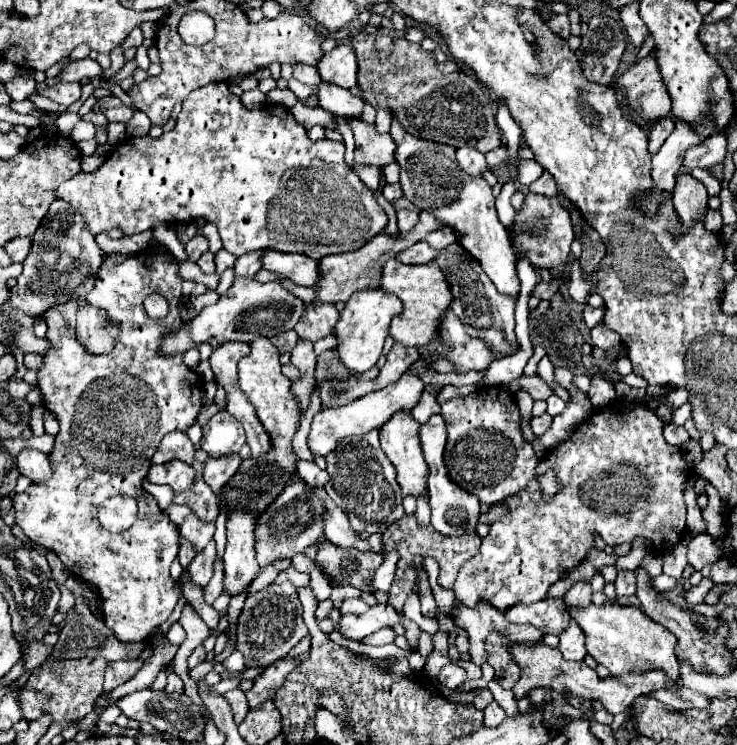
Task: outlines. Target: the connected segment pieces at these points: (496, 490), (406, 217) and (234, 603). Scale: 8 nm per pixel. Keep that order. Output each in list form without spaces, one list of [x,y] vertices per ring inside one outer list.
[[[484,386],[468,394],[466,398],[446,400],[442,404],[442,418],[446,420],[446,428],[448,428],[448,444],[446,444],[446,454],[444,454],[448,474],[460,488],[478,496],[480,502],[492,506],[512,496],[512,492],[518,492],[520,488],[524,488],[524,484],[528,484],[528,480],[536,476],[534,468],[538,464],[538,458],[532,450],[532,444],[526,444],[520,434],[518,404],[506,386]]]
[[[398,210],[398,230],[408,230],[416,224],[418,212],[416,210]]]
[[[247,592],[238,594],[231,598],[228,608],[228,621],[230,624],[236,624],[238,616],[240,615],[242,608],[244,606],[245,598]]]

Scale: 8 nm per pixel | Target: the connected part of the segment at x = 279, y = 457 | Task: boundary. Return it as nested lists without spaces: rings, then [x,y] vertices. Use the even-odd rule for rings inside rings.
[[[258,338],[250,344],[252,352],[238,362],[238,384],[240,390],[246,394],[250,404],[256,410],[258,420],[262,422],[264,430],[270,436],[272,450],[264,456],[246,458],[242,460],[238,472],[224,484],[222,490],[216,492],[220,506],[224,506],[226,516],[230,516],[232,510],[246,510],[254,514],[254,522],[260,518],[260,514],[278,498],[278,494],[286,488],[290,478],[296,472],[296,454],[292,450],[292,438],[298,432],[300,426],[300,406],[296,404],[298,398],[294,392],[290,392],[292,382],[282,376],[280,372],[280,354],[272,346],[268,338]]]

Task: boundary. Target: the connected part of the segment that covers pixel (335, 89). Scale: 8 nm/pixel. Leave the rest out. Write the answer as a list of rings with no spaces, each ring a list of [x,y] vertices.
[[[320,82],[318,86],[318,104],[328,112],[346,118],[356,118],[364,108],[364,102],[350,90],[328,82]]]

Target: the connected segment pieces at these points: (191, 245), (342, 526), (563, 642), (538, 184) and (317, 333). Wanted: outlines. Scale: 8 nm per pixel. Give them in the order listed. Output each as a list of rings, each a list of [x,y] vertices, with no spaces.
[[[196,234],[188,244],[186,244],[186,254],[190,256],[192,262],[196,262],[204,252],[208,252],[208,240],[202,234]]]
[[[332,500],[328,502],[328,516],[324,516],[324,526],[326,526],[324,536],[330,544],[338,548],[356,548],[360,552],[370,550],[368,542],[358,538],[358,534],[348,524],[348,516],[344,516],[344,512],[340,512],[340,508],[332,504]]]
[[[570,622],[568,630],[564,630],[560,634],[560,644],[558,650],[562,652],[564,660],[584,660],[586,652],[584,652],[584,632],[580,632],[580,628],[576,628],[576,624]]]
[[[546,171],[529,186],[530,192],[550,197],[556,196],[557,190],[553,177]]]
[[[312,304],[312,308],[308,306],[298,324],[294,326],[296,334],[304,340],[310,340],[310,342],[316,342],[324,336],[330,336],[334,334],[334,328],[336,328],[336,322],[338,322],[338,310],[334,308],[334,304]]]

